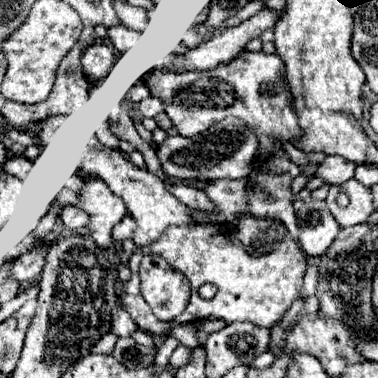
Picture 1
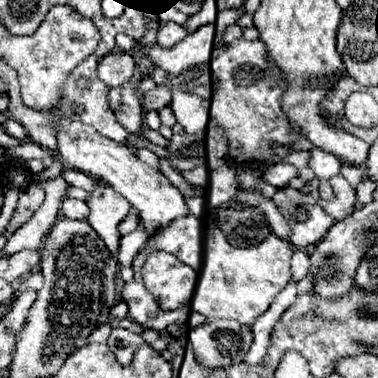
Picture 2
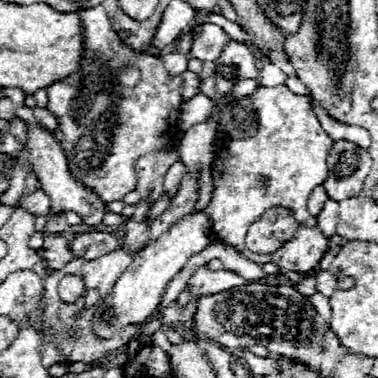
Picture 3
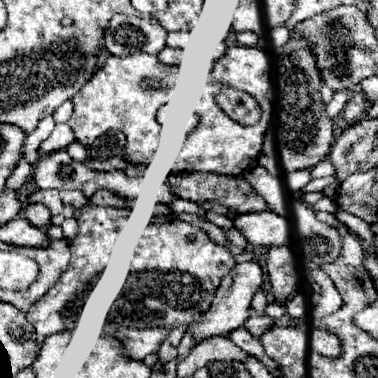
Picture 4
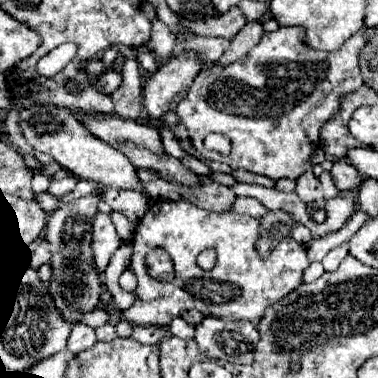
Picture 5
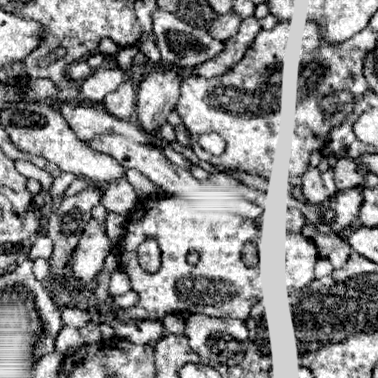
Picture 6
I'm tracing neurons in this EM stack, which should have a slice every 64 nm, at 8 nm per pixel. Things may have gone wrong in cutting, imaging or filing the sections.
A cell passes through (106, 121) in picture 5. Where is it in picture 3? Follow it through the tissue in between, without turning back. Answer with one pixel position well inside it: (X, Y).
(136, 234)

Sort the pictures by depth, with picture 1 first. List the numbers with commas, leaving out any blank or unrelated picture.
1, 2, 3, 4, 5, 6

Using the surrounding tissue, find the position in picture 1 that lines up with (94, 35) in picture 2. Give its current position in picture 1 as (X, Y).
(79, 29)

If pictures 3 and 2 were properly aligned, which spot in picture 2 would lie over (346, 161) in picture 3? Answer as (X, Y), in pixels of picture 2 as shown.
(230, 340)

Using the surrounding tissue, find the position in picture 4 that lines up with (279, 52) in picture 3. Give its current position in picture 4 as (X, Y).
(38, 129)

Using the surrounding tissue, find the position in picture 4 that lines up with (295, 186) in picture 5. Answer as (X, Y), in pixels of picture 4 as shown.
(86, 199)

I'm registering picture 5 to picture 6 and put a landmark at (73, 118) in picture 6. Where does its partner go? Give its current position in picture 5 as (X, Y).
(83, 118)

